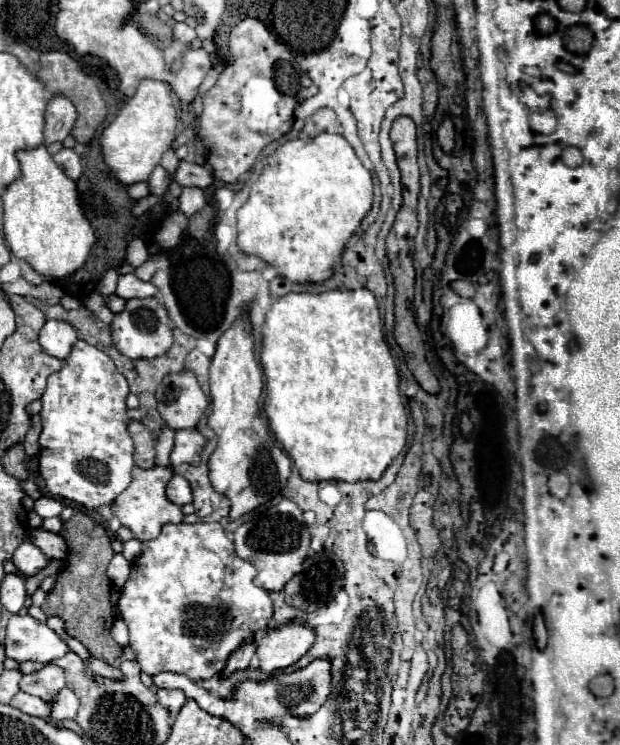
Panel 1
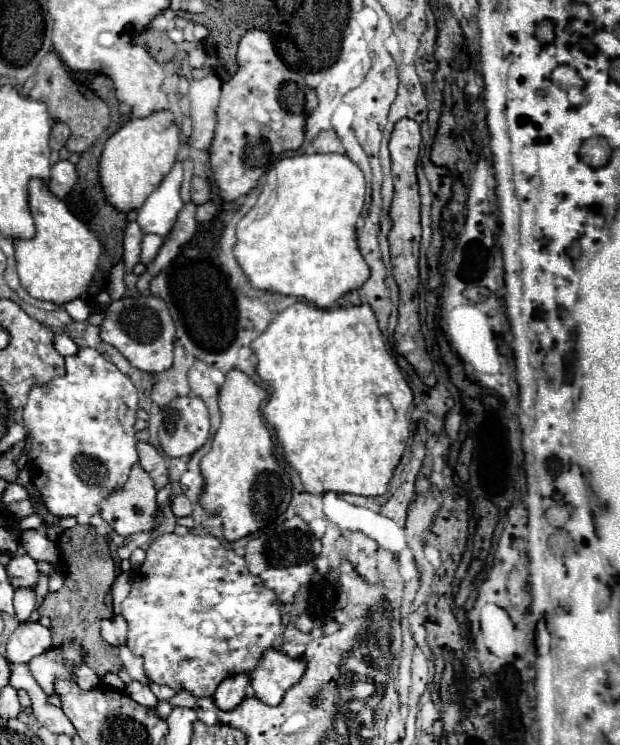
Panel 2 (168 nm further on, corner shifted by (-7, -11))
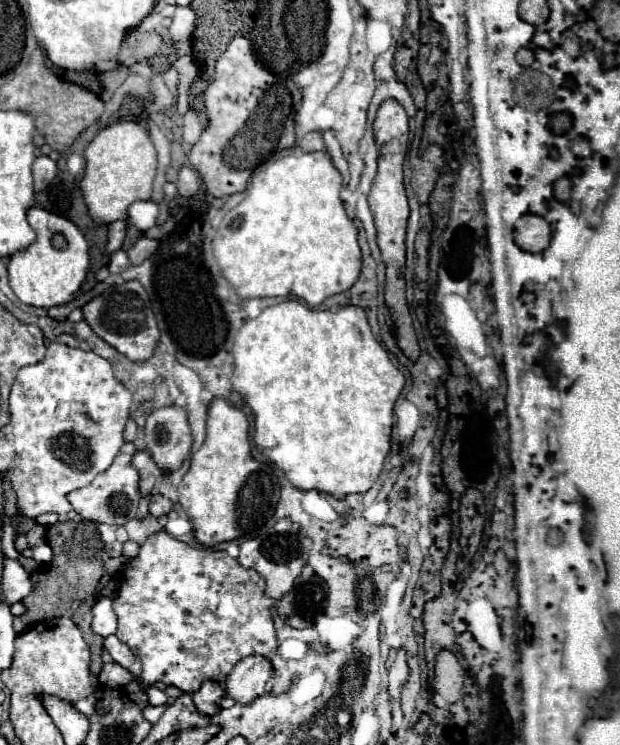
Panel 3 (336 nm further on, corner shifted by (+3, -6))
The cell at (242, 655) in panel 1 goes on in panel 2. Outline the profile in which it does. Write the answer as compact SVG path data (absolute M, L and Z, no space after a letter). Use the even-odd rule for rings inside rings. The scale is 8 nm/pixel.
M246 672L242 674L234 674L234 676L228 676L214 692L214 702L220 710L230 710L230 708L236 708L244 696L246 696L246 686L250 684L250 676Z

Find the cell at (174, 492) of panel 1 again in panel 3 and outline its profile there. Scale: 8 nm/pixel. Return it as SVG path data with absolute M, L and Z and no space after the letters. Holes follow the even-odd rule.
M154 495L154 497L150 499L150 505L148 505L150 515L154 515L154 517L162 517L162 515L166 515L170 509L172 509L172 503L170 503L166 497L162 497L162 495Z

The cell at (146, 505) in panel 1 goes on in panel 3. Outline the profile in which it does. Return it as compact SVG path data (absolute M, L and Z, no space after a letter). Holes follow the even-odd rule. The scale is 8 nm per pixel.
M126 441L122 445L122 449L118 451L118 455L114 457L112 465L98 473L96 479L80 489L70 491L66 497L72 505L72 509L94 523L108 523L108 525L124 525L126 521L130 521L136 515L138 509L138 501L140 501L140 493L138 493L138 471L132 467L132 455L134 455L136 447L134 443Z

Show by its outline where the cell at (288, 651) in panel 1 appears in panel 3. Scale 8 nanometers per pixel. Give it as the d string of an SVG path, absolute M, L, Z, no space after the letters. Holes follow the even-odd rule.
M244 657L226 677L224 691L236 703L250 703L264 693L264 685L272 677L272 673L274 669L264 657Z

